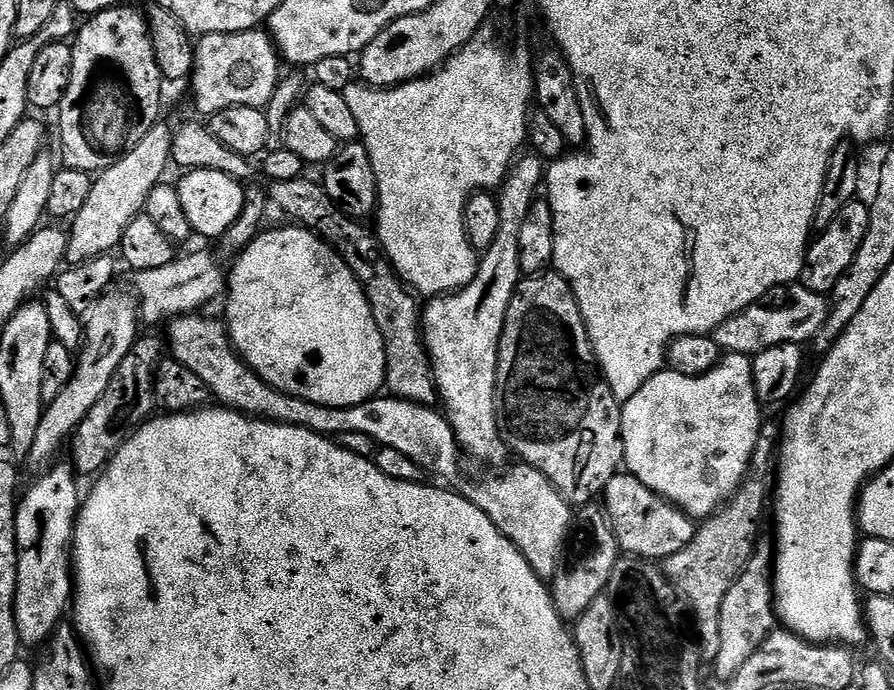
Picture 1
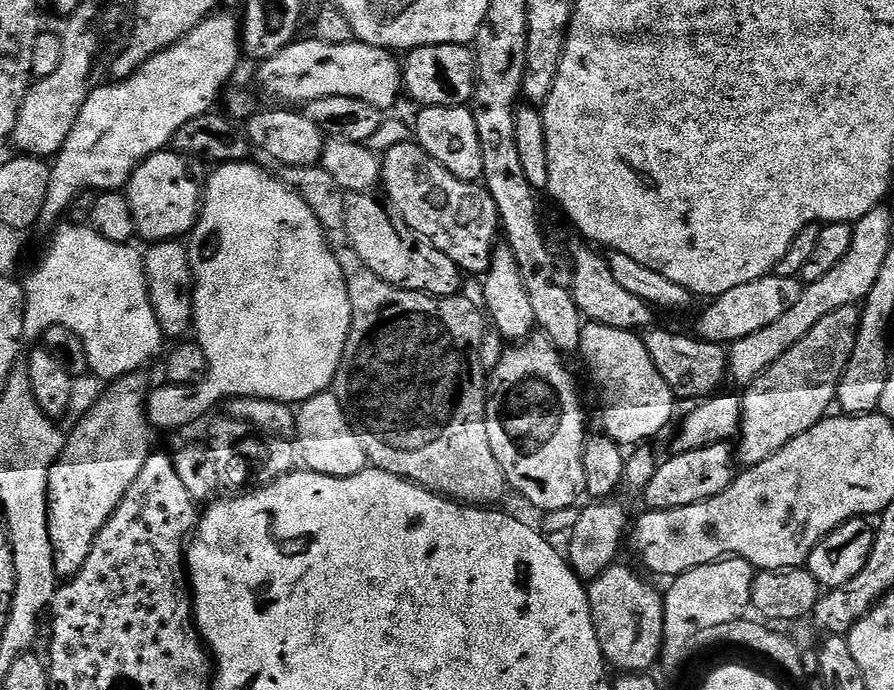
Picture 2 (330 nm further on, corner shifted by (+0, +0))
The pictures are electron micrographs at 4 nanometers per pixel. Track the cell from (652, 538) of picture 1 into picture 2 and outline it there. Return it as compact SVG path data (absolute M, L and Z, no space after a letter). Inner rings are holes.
M731 443L702 446L702 450L690 450L669 455L669 460L659 465L650 478L650 482L642 490L642 496L649 509L674 510L682 506L690 506L694 502L702 502L722 494L732 484L734 471L734 448Z

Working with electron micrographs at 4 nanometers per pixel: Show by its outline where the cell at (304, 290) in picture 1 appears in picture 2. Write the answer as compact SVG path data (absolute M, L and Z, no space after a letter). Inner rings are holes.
M253 162L238 164L221 164L216 172L202 188L202 203L200 215L196 217L196 225L192 227L186 240L188 261L192 267L192 323L194 325L194 340L205 352L207 364L206 378L200 380L198 386L165 386L147 397L147 421L153 429L165 428L172 432L175 428L184 428L195 420L200 420L215 404L223 405L236 397L250 399L272 399L291 406L299 406L304 401L314 398L319 392L329 391L333 387L340 359L344 357L344 348L348 345L348 332L352 328L352 307L348 297L348 287L344 281L342 266L336 261L332 245L328 243L318 218L314 218L314 210L306 206L306 202L285 186L275 175L272 176L264 168L259 168Z

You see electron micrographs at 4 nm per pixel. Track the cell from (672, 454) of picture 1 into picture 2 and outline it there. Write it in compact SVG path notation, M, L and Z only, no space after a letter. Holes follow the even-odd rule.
M769 274L761 280L746 282L742 286L734 286L734 290L726 290L726 294L715 297L712 304L700 316L700 321L694 329L695 335L702 340L728 342L737 334L757 332L770 322L778 322L794 302L798 302L802 284L795 276L778 276ZM736 332L736 333L735 333Z

